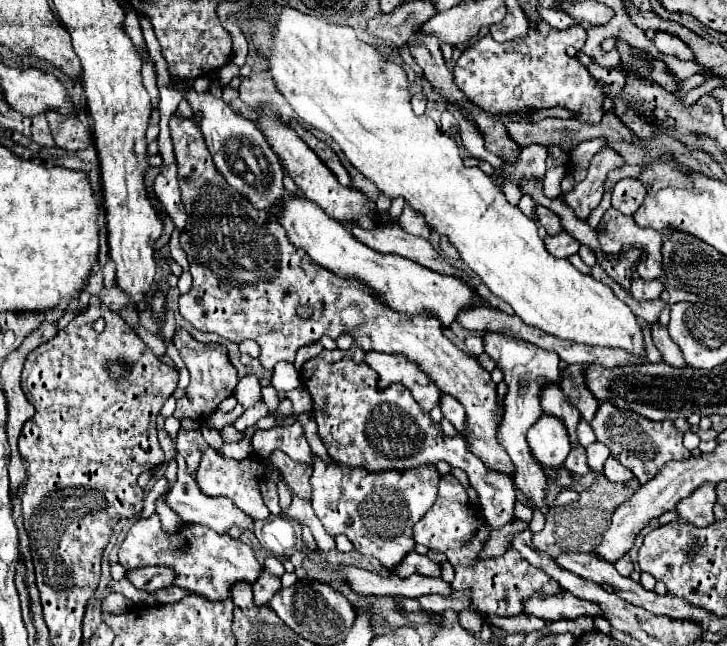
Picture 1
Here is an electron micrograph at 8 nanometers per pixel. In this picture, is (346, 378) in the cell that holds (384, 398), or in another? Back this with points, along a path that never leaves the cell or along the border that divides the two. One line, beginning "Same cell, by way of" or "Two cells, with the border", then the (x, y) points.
Same cell, by way of (362, 391)

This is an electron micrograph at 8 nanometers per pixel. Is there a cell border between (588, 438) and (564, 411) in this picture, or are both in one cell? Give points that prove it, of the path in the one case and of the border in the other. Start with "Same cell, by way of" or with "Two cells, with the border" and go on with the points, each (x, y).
Two cells, with the border (579, 444), (577, 438), (577, 428), (581, 419)

